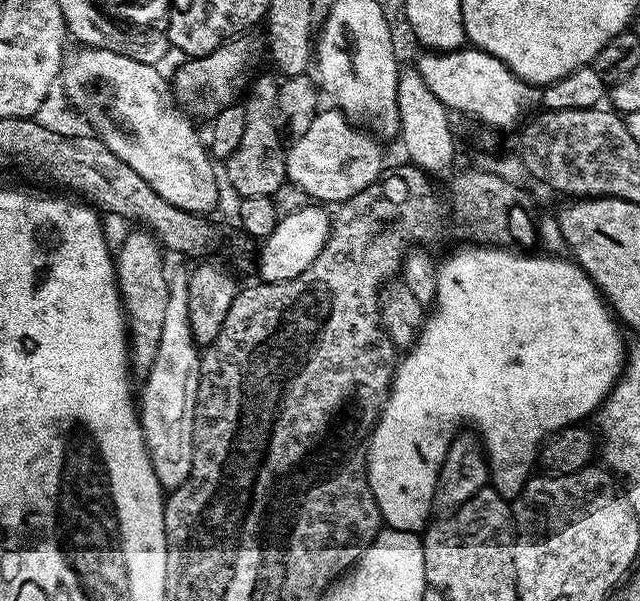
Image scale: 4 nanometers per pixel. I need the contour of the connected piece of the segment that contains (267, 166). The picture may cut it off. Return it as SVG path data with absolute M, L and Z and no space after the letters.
M277 77L258 78L250 86L250 99L245 99L246 119L240 148L236 148L236 152L232 152L232 156L224 162L226 178L230 181L231 188L238 193L239 199L248 196L273 196L282 185L288 182L286 150L284 142L282 146L283 135L280 133L280 119L277 115L278 83Z

